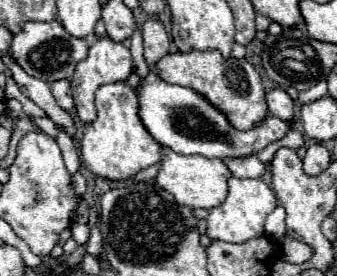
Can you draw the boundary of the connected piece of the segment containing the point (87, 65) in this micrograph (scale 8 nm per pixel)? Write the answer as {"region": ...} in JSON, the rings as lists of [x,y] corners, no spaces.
{"region":[[[108,37],[96,39],[88,51],[88,57],[84,61],[80,61],[76,65],[74,77],[72,77],[72,95],[74,95],[74,103],[76,103],[76,111],[82,123],[92,123],[96,119],[96,109],[94,109],[94,93],[100,85],[106,83],[118,83],[118,81],[126,81],[132,73],[132,55],[130,51],[122,45],[122,43],[114,43]]]}

